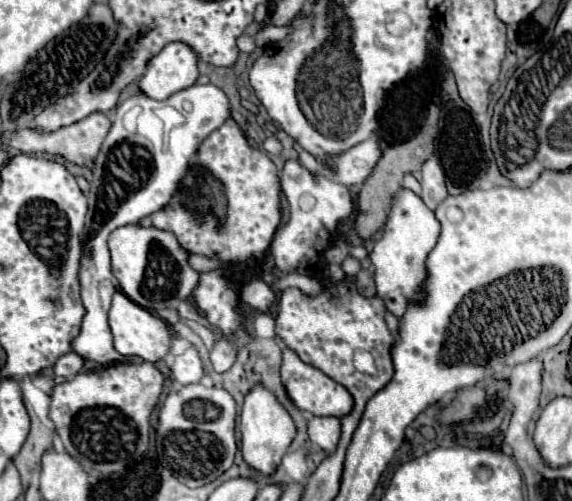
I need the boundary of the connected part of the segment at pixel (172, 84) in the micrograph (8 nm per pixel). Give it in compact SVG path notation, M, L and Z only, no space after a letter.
M182 41L168 43L140 77L140 89L152 99L168 99L172 93L186 89L198 79L198 55Z

